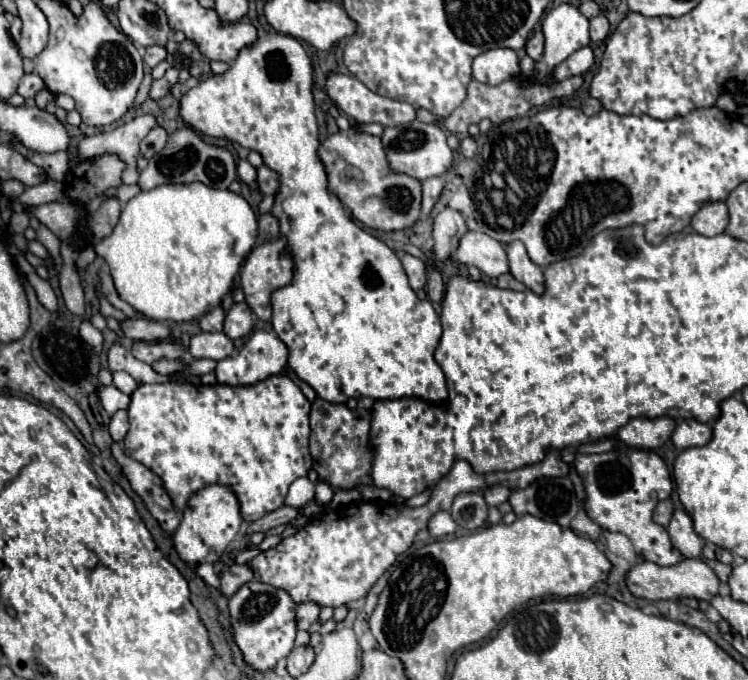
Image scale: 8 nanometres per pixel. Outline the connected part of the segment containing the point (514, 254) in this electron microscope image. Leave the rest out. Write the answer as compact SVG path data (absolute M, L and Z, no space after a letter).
M514 240L514 242L508 242L504 244L504 250L508 254L508 266L510 266L510 274L526 284L526 288L534 290L536 294L542 294L544 290L544 276L542 276L542 268L536 266L528 254L526 254L526 248L520 240Z

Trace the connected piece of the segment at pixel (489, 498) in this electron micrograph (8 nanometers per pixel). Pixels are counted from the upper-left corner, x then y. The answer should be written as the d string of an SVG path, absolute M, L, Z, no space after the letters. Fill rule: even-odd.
M492 486L492 488L484 490L484 500L490 506L500 506L502 502L508 500L508 496L510 496L510 490L506 486Z

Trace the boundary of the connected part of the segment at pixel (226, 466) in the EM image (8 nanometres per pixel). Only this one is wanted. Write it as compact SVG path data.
M270 376L252 386L204 386L204 384L140 384L130 396L128 422L130 430L124 438L124 454L142 462L160 476L172 506L180 514L190 496L206 484L228 486L240 502L240 514L246 522L254 522L268 512L284 506L286 492L296 478L312 468L308 452L310 402L288 376Z

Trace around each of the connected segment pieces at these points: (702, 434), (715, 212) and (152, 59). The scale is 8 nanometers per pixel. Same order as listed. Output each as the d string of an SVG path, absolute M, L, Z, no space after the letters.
M682 420L674 434L672 442L676 448L690 448L690 446L704 446L712 436L710 424L702 424L698 420Z
M708 202L694 214L690 224L698 234L704 236L722 234L728 224L728 208L724 202Z
M148 46L148 48L144 50L144 62L146 62L150 68L156 66L158 62L166 60L166 56L168 56L168 52L166 52L164 46Z

